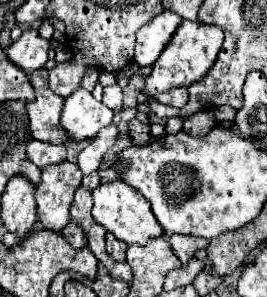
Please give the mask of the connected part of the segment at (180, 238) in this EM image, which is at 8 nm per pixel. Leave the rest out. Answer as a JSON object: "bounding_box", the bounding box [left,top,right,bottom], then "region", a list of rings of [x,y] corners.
{"bounding_box":[169,234,208,265],"region":[[[181,234],[172,235],[169,242],[174,254],[180,258],[182,265],[186,265],[186,262],[194,256],[194,252],[196,252],[196,250],[200,250],[200,248],[206,248],[206,246],[208,246],[208,240],[204,240],[204,238],[184,236]]]}

